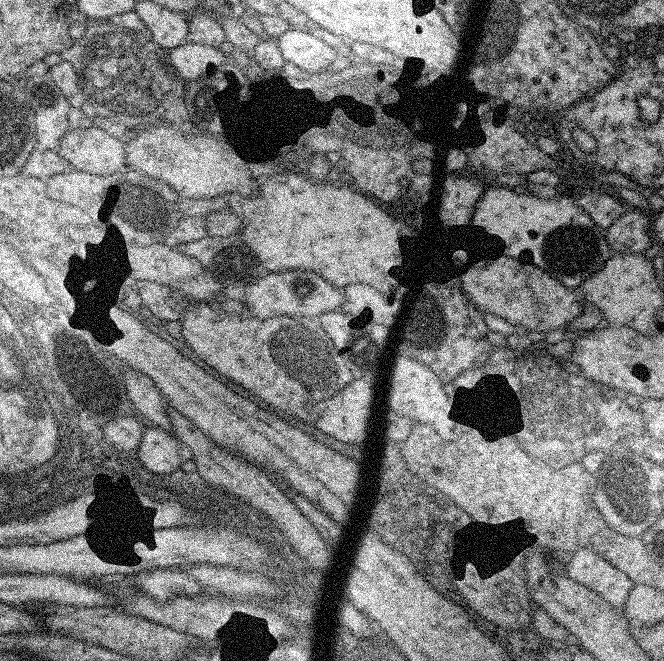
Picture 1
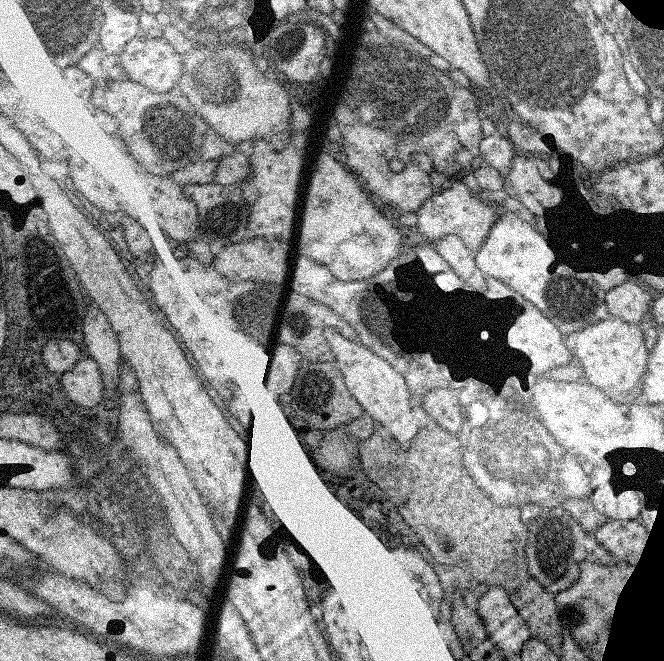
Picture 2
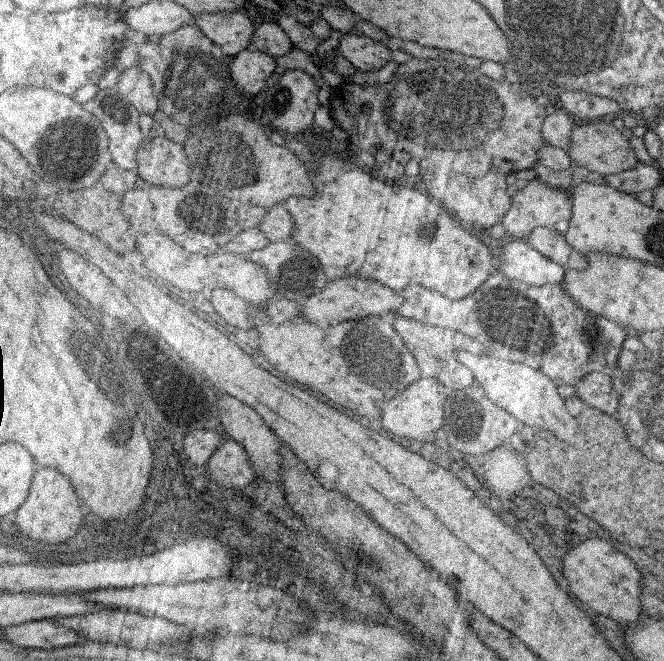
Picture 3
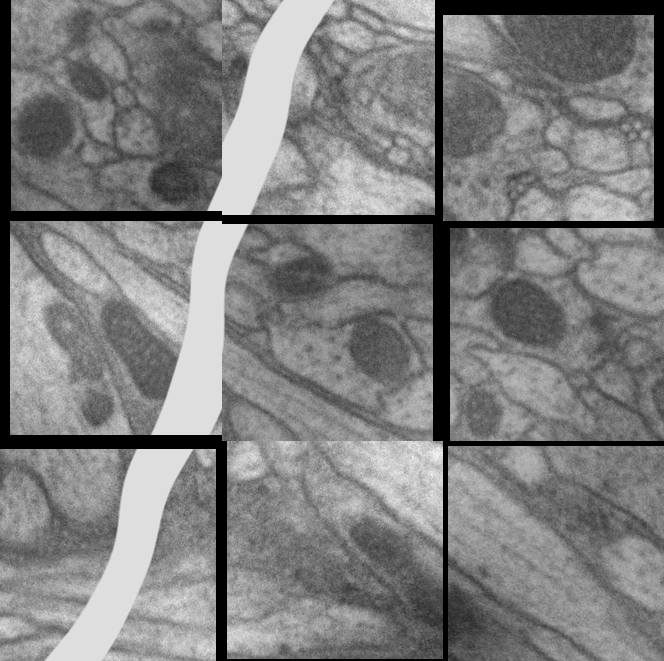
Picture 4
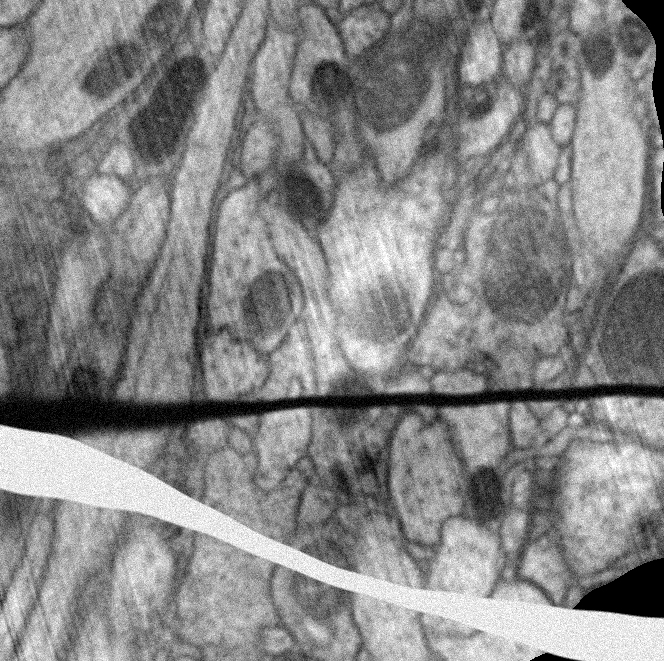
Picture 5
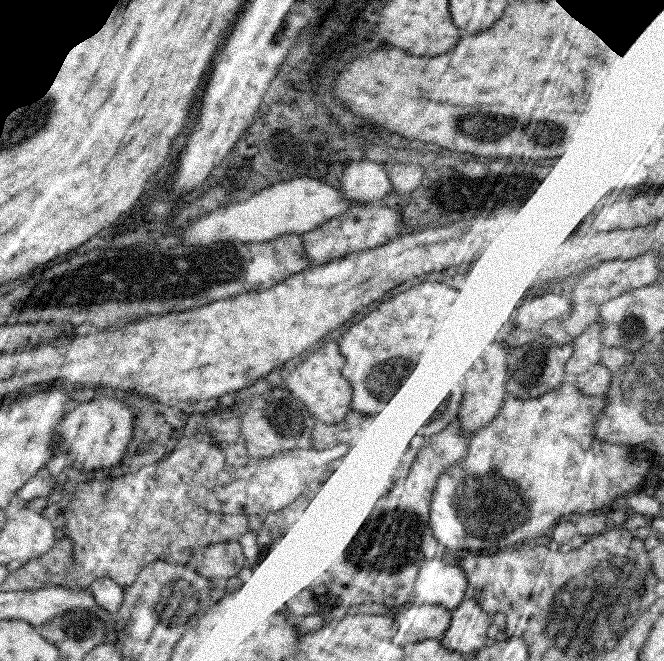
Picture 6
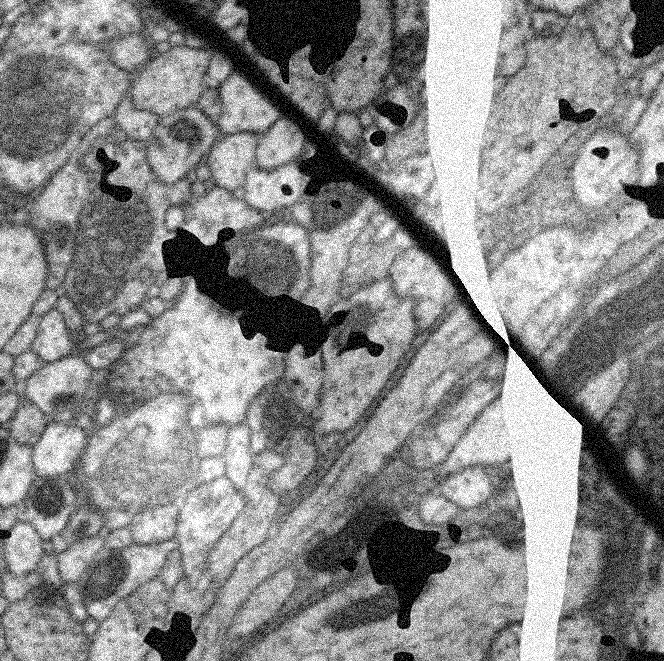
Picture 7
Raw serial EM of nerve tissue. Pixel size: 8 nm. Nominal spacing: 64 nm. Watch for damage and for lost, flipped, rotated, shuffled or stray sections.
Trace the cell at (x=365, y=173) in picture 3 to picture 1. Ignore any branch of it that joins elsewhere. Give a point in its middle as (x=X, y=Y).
(x=295, y=223)

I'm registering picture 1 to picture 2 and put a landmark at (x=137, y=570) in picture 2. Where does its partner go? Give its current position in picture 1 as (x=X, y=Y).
(x=266, y=612)

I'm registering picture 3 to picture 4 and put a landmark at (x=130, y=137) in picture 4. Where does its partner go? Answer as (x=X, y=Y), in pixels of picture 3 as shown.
(x=154, y=164)

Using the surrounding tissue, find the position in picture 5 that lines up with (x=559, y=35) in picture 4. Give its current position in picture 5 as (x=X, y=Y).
(x=638, y=326)

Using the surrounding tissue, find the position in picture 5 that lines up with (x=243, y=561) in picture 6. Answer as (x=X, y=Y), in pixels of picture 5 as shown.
(x=329, y=494)

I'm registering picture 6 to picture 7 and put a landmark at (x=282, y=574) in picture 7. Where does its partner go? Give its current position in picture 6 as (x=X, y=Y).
(x=606, y=227)

